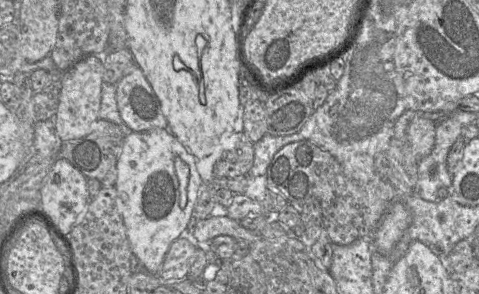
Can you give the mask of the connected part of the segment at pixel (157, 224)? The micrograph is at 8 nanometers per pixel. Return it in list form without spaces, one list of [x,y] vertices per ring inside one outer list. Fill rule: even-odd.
[[[169,127],[125,135],[117,162],[117,181],[114,186],[117,191],[116,205],[132,253],[148,273],[157,274],[171,244],[190,231],[188,227],[202,185],[228,189],[234,194],[244,194],[248,186],[248,175],[215,177],[212,184],[204,184],[197,171],[196,160]]]

